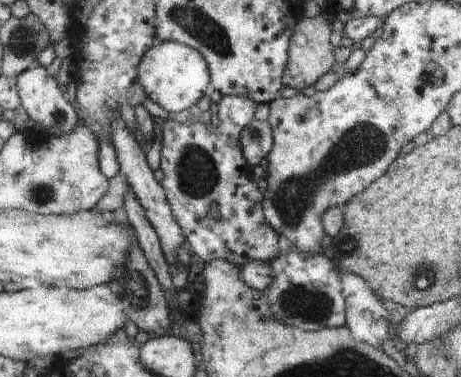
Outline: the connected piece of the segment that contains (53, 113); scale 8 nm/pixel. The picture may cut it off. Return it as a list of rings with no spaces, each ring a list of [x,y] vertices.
[[[31,64],[18,78],[20,94],[23,100],[23,107],[27,110],[31,119],[39,121],[39,127],[46,128],[47,135],[62,136],[73,133],[81,123],[79,111],[73,101],[71,94],[61,91],[57,78],[51,73],[47,66]]]

